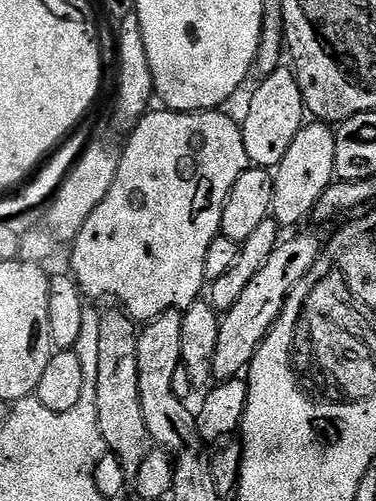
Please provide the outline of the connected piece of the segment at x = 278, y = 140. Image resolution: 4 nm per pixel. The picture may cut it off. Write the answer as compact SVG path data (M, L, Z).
M284 64L262 79L263 83L251 94L247 115L241 118L248 163L259 168L278 166L285 152L289 152L289 144L293 144L297 132L305 125L303 87L299 85L296 71L289 66Z

